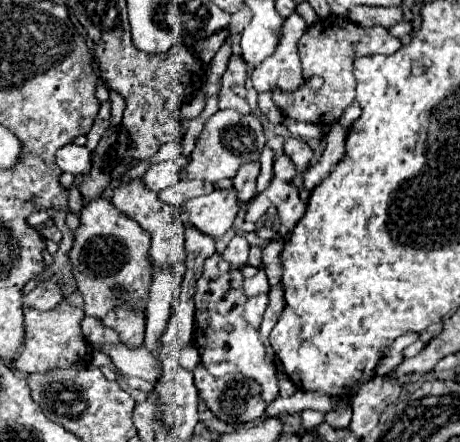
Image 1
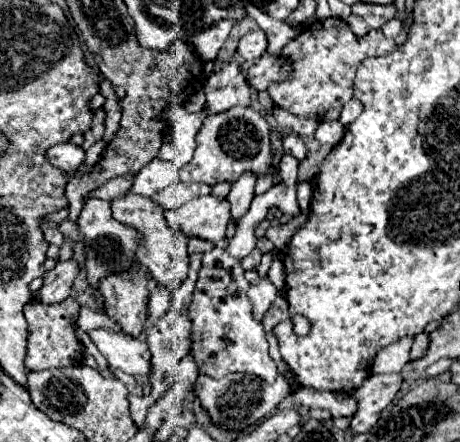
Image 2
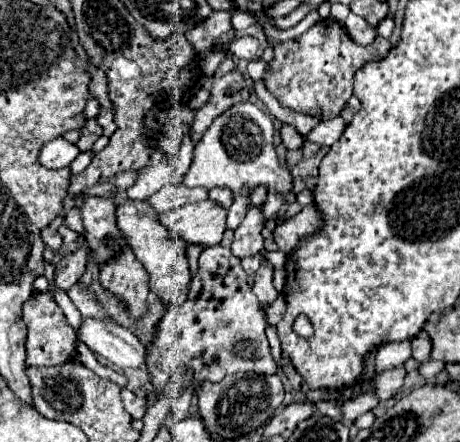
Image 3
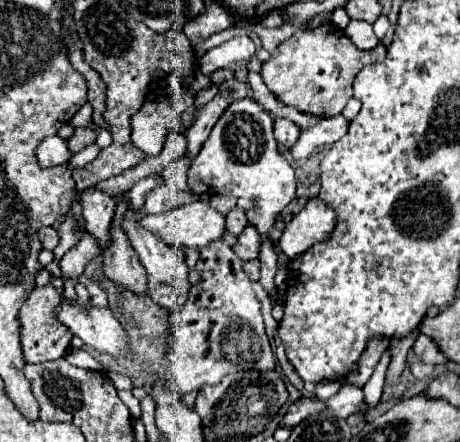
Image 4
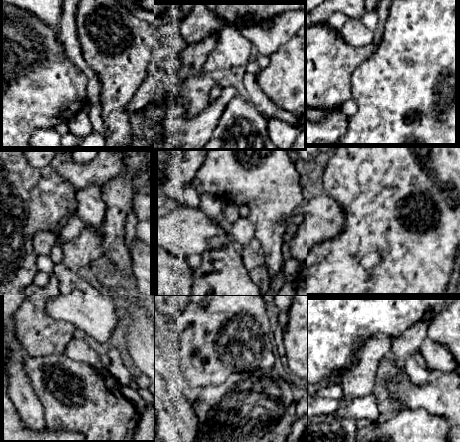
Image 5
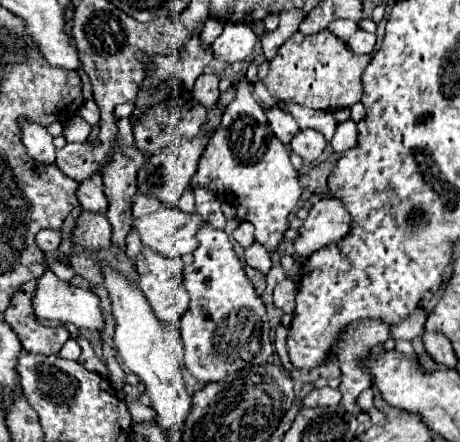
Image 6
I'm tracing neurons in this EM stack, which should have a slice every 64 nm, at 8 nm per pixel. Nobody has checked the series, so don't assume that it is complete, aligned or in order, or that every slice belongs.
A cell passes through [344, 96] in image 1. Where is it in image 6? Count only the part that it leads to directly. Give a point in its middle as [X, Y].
[319, 71]

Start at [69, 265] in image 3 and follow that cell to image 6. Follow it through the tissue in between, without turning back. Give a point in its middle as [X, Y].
[93, 231]

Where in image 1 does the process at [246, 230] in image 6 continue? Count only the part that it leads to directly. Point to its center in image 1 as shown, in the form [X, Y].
[245, 184]

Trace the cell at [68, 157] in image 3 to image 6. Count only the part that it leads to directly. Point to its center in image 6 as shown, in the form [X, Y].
[40, 145]

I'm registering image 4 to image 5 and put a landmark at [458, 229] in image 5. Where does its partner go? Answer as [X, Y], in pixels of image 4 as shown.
[458, 231]

